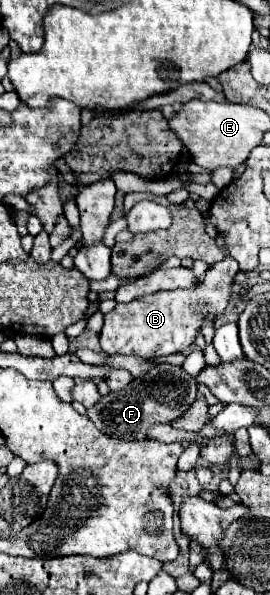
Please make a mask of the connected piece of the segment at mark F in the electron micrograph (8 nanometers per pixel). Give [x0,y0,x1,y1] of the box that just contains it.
[87,363,197,441]

